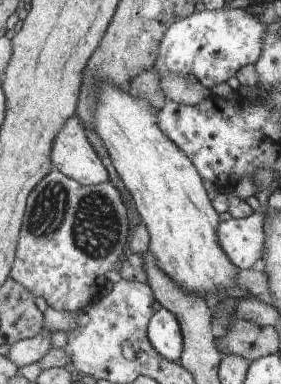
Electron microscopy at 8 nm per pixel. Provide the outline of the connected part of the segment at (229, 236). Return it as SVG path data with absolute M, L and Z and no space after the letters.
M253 212L243 219L230 219L219 226L219 242L230 260L240 269L250 270L262 258L265 212Z

